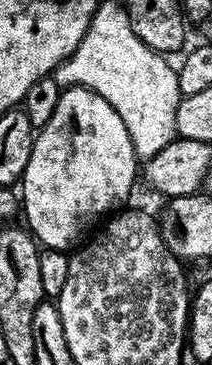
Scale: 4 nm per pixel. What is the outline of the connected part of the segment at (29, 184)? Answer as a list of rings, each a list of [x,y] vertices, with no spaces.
[[[63,88],[60,103],[56,103],[52,119],[48,119],[48,123],[37,130],[32,155],[20,182],[20,209],[24,217],[26,213],[25,224],[39,246],[69,250],[87,236],[85,233],[98,220],[101,222],[109,218],[129,202],[126,200],[134,189],[134,176],[137,173],[139,176],[140,158],[134,152],[128,127],[124,127],[124,119],[120,119],[114,108],[91,89]]]

